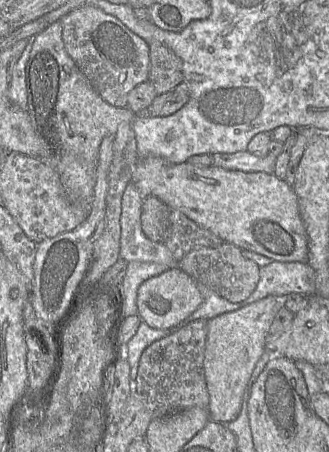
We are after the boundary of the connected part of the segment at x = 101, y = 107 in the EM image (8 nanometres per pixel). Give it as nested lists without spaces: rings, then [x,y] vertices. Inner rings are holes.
[[[57,21],[32,39],[26,67],[27,111],[35,132],[44,140],[44,157],[40,160],[58,174],[67,200],[89,211],[100,144],[106,136],[115,136],[121,123],[132,123],[135,114],[128,108],[114,107],[102,99],[68,55],[62,32],[62,24]]]

